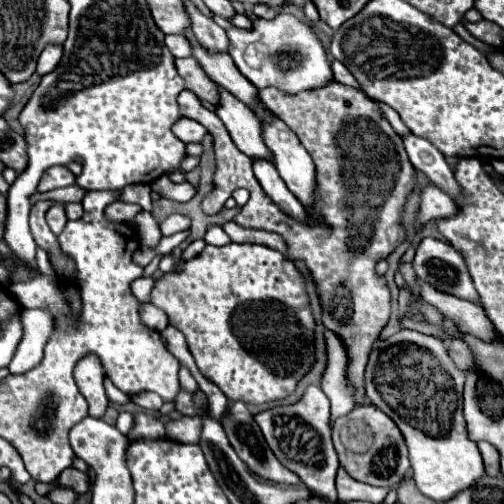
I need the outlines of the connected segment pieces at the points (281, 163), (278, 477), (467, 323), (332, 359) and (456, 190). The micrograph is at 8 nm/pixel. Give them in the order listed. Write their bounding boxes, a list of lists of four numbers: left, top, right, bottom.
[[260,116,316,206],[220,402,300,484],[416,278,500,340],[320,332,356,420],[402,132,460,202]]

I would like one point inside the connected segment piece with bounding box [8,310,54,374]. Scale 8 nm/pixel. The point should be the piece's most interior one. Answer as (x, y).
(38, 324)

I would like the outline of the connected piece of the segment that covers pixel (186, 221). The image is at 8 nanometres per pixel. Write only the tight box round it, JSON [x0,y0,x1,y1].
[160,214,190,236]

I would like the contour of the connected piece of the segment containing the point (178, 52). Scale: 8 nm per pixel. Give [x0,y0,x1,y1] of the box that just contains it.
[164,34,192,58]

